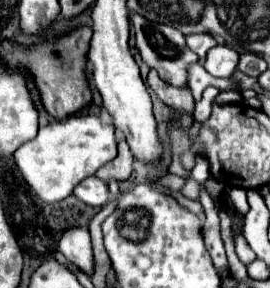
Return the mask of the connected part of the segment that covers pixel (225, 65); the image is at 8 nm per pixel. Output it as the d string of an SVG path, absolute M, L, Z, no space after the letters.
M216 45L208 51L206 61L204 61L204 69L212 77L230 77L236 69L236 63L238 63L236 51L230 51L230 47L224 47L224 45Z

